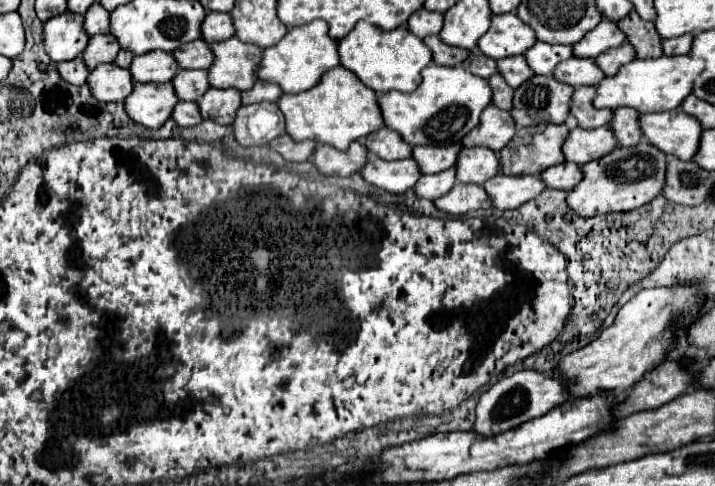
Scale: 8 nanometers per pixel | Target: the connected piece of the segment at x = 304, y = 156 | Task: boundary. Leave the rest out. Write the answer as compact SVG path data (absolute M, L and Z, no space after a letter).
M281 134L269 146L289 162L305 162L311 158L311 150L315 150L317 142L295 142L289 134Z

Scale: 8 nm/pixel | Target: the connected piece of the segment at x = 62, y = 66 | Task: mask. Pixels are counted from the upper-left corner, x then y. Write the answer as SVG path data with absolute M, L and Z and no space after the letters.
M75 58L75 60L69 60L69 62L59 62L57 70L59 70L61 78L69 84L77 84L77 86L87 84L89 70L87 70L87 66L83 64L81 58Z

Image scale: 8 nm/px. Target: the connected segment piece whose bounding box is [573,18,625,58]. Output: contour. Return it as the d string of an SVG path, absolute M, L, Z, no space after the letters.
M603 18L591 32L587 32L583 36L583 40L573 44L573 54L579 58L595 58L601 52L615 48L623 42L625 42L625 38L623 38L623 32L619 30L619 26L615 22L607 22L607 18Z

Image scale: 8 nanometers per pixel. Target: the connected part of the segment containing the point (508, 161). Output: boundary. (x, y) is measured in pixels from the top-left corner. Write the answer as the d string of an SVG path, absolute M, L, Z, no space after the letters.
M547 124L547 126L519 128L515 138L499 152L499 158L503 162L503 174L513 174L513 176L535 174L535 176L539 176L549 166L565 162L565 158L563 158L563 142L567 140L567 134L569 134L567 124L559 124L559 126Z

